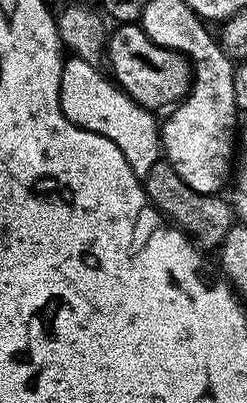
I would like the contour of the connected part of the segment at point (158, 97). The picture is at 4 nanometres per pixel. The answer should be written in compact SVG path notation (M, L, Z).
M122 23L113 28L106 39L107 70L121 90L136 103L149 109L167 108L173 102L172 90L175 87L187 89L192 86L192 65L180 52L150 41L136 23Z

